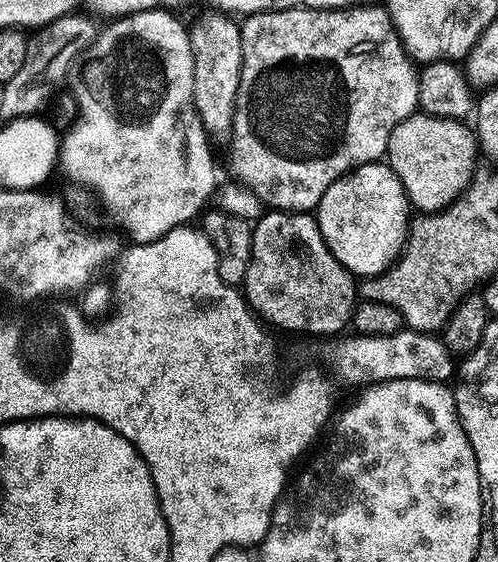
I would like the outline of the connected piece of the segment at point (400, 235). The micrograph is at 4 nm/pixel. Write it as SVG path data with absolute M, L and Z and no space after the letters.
M378 161L349 171L323 193L315 218L327 249L357 277L383 275L401 258L411 234L411 204L388 162Z

